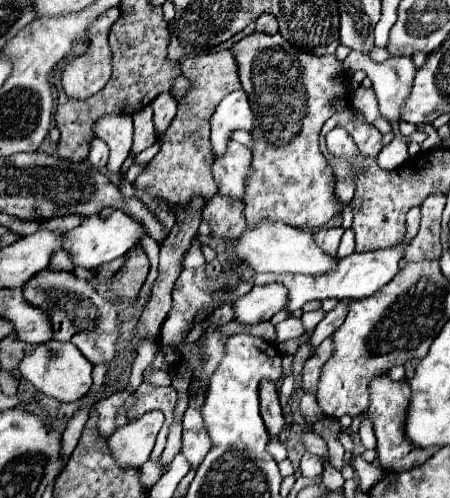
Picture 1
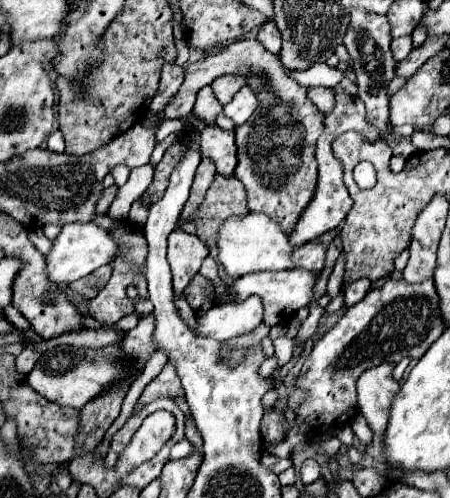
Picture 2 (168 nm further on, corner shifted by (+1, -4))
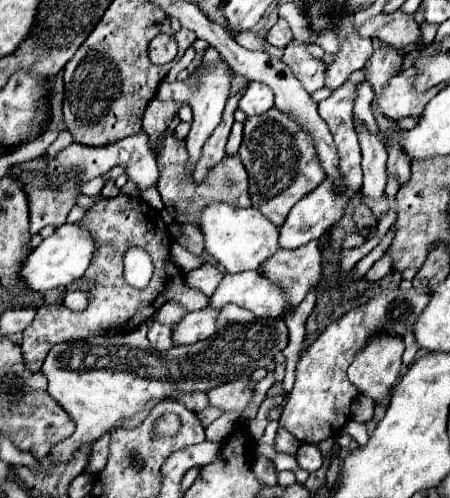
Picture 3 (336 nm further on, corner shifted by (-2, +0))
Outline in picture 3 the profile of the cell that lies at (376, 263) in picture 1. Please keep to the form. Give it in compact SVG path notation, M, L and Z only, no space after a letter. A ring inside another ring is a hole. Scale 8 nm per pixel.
M258 271L226 273L214 295L210 297L210 309L222 309L234 303L238 307L254 311L258 317L280 317L284 311L284 291L270 283Z

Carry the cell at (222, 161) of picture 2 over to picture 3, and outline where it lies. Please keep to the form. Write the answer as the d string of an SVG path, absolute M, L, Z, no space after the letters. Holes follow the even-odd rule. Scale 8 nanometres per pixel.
M234 123L234 127L232 127L232 131L230 131L230 137L228 137L228 143L226 143L226 153L228 155L234 155L236 151L238 151L238 147L240 147L240 141L242 141L242 123Z

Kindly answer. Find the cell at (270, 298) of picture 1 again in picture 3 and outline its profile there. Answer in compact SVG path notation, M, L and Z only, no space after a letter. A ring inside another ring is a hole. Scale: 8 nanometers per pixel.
M210 307L186 313L176 325L172 325L172 341L176 345L190 345L202 339L208 339L216 333L216 315Z

